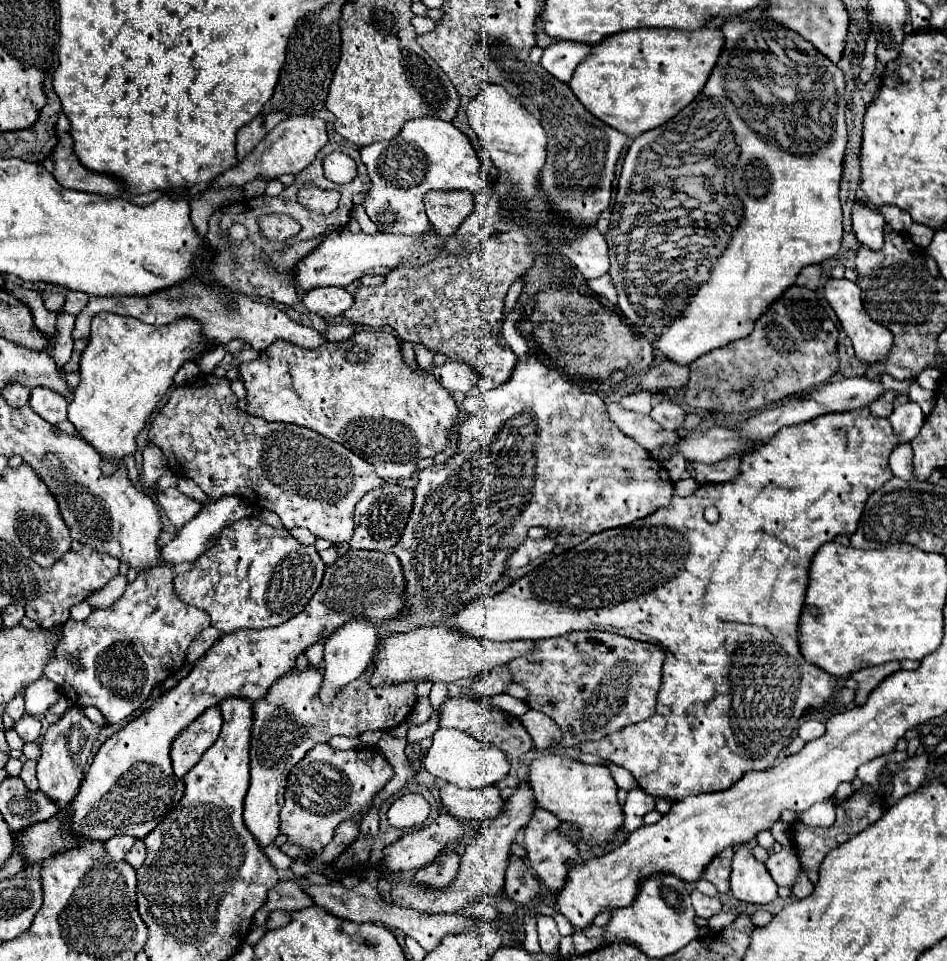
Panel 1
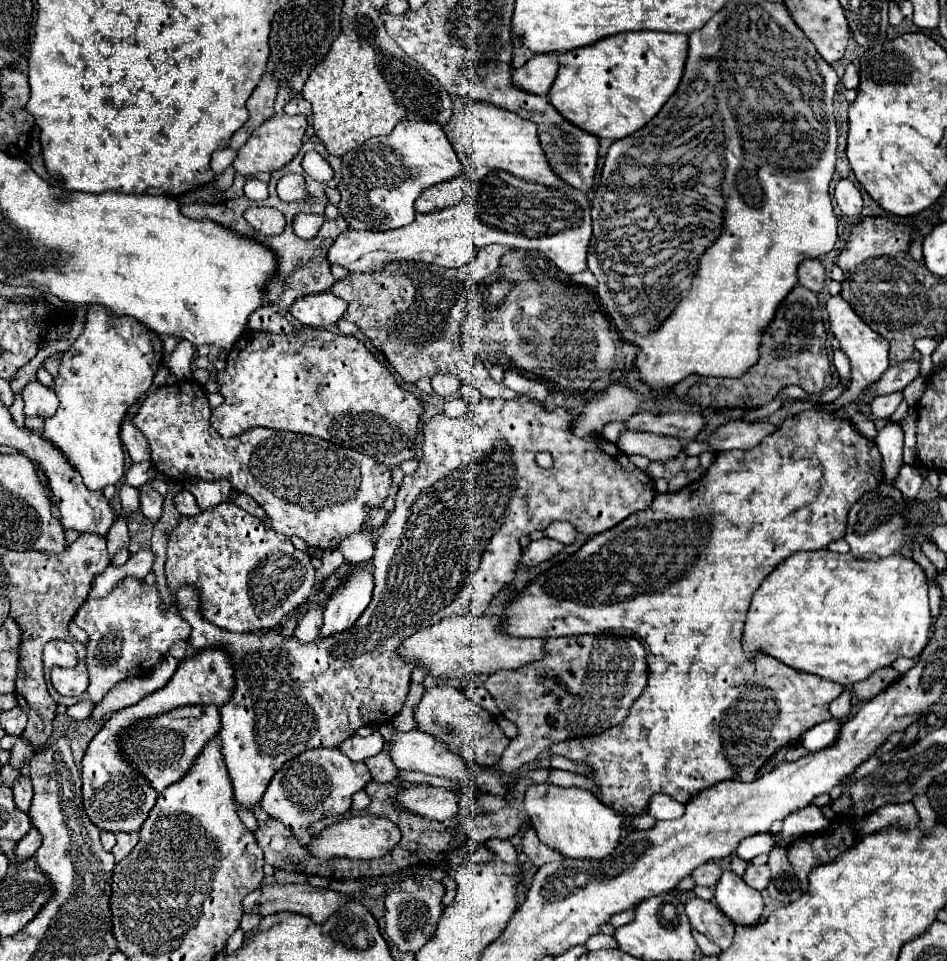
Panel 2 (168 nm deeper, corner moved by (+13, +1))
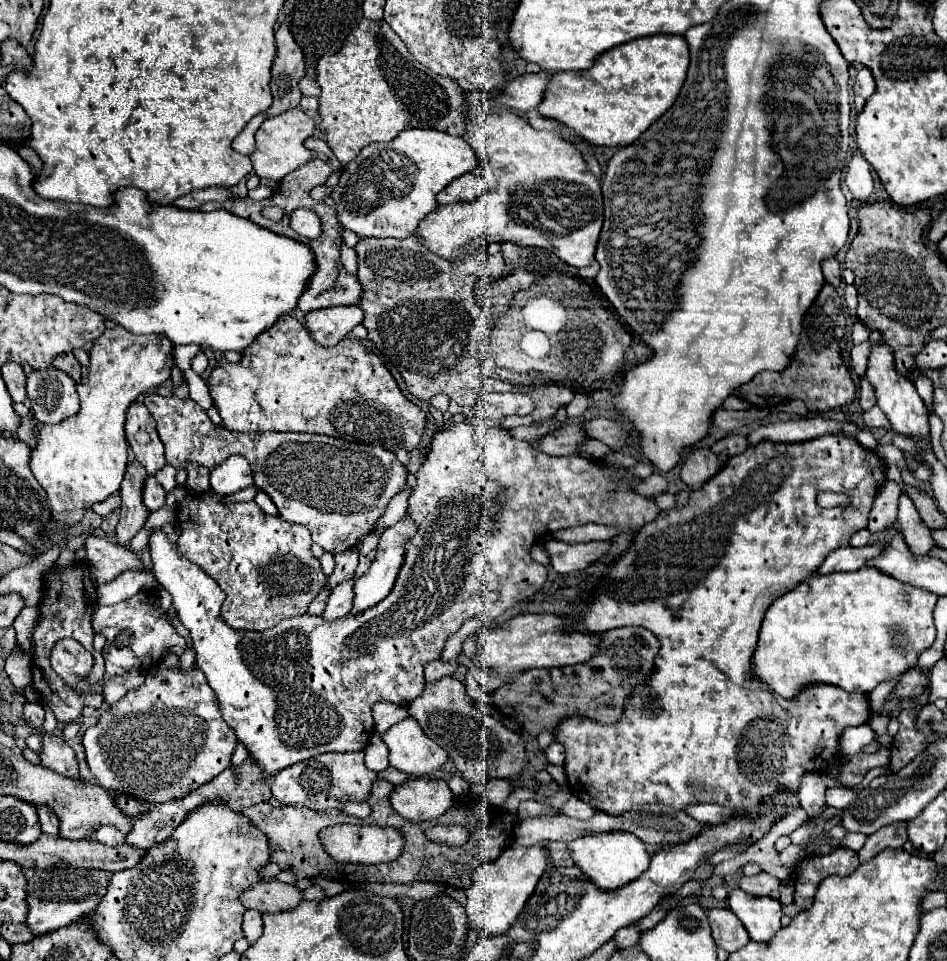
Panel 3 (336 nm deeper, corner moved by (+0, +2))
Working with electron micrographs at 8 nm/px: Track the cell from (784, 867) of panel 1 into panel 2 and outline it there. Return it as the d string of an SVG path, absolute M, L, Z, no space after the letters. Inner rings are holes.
M749 864L745 874L743 874L743 880L747 882L747 886L751 886L755 890L765 890L769 880L771 880L771 870L769 870L767 864L763 864L763 866Z

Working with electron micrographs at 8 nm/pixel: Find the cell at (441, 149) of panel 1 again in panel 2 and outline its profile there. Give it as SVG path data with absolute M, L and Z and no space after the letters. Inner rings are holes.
M399 122L389 136L369 138L341 158L343 180L337 184L341 192L339 212L351 230L385 232L407 226L415 220L413 204L419 194L433 184L459 176L461 170L463 166L439 124Z

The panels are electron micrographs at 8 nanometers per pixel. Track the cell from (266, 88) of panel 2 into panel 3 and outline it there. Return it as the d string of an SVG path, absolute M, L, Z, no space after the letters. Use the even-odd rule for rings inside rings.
M288 21L282 23L282 27L276 31L276 45L278 45L278 57L272 67L272 81L270 81L274 103L264 113L266 119L298 107L302 97L298 91L298 81L304 77L304 53L292 39Z

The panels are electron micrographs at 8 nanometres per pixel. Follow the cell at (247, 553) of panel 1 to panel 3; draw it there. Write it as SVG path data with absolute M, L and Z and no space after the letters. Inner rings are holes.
M208 491L208 493L202 493L198 497L186 497L180 507L178 507L178 523L180 523L180 537L176 541L180 553L196 563L198 567L202 567L226 593L226 601L222 603L222 619L232 627L232 629L244 629L244 631L264 631L264 629L270 629L274 625L278 625L282 619L288 619L288 617L298 617L298 615L304 615L310 601L324 589L328 577L322 573L322 567L320 567L320 561L310 553L310 545L312 545L312 539L310 539L310 533L308 529L304 529L302 525L296 525L296 523L288 523L284 521L282 517L270 517L266 515L254 501L248 501L248 503L232 503L232 505L224 505L220 503L222 497L216 497L216 493Z

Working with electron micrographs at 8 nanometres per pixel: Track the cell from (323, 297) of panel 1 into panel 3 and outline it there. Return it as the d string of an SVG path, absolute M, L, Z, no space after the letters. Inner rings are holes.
M342 305L310 311L304 319L310 335L324 347L332 347L344 339L362 321L362 317L364 315L358 305Z

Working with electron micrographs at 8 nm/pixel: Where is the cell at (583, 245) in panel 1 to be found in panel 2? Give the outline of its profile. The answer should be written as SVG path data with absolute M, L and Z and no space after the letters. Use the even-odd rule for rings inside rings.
M473 102L465 108L463 140L475 168L473 192L467 196L467 200L461 200L451 208L443 208L437 212L417 214L415 220L403 228L387 232L347 230L339 234L339 238L331 246L327 256L329 262L341 264L351 272L381 270L395 260L421 260L443 268L459 268L469 262L479 248L497 242L521 250L565 250L565 274L571 276L587 270L587 246L591 240L591 206L587 194L575 190L573 186L567 186L567 182L563 182L555 174L555 170L547 166L547 158L539 144L535 124L519 118L505 108L495 108L489 102Z

